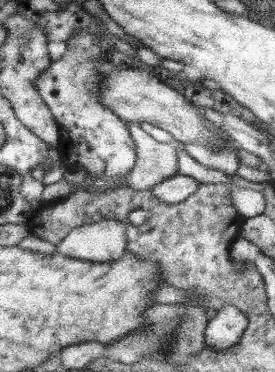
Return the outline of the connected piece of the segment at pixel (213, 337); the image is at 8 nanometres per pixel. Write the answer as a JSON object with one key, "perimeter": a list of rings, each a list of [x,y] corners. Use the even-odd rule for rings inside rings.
{"perimeter":[[[231,304],[224,305],[205,327],[205,342],[211,350],[221,351],[235,345],[248,326],[247,316]]]}

